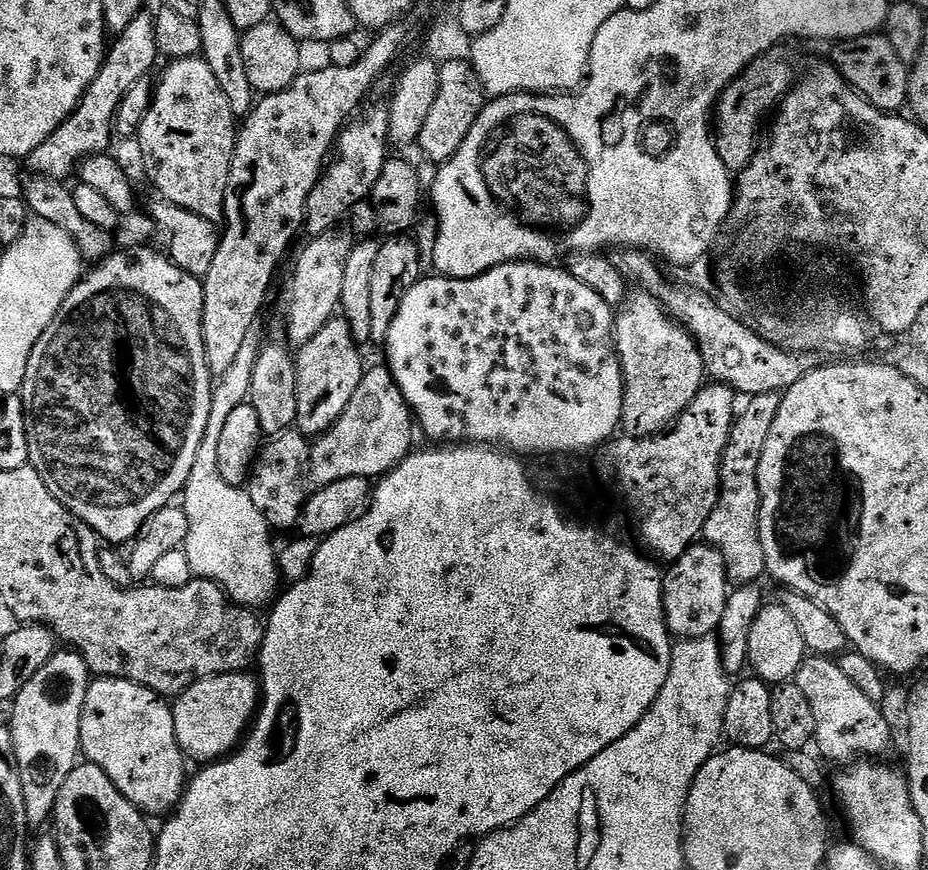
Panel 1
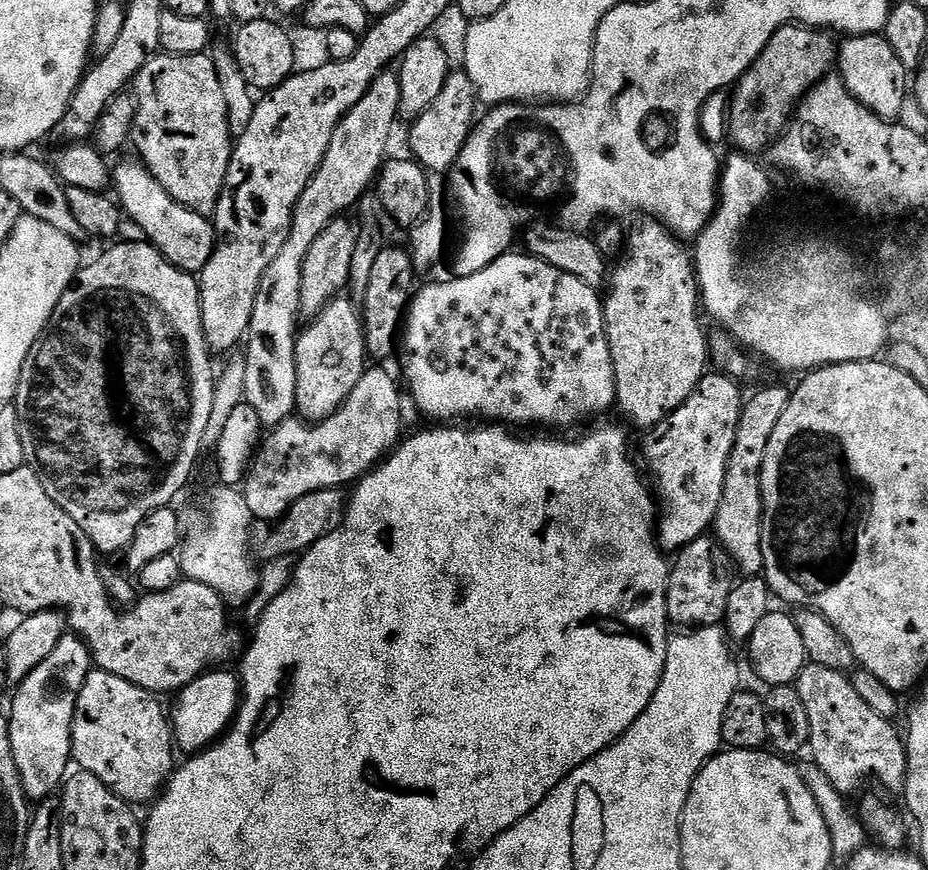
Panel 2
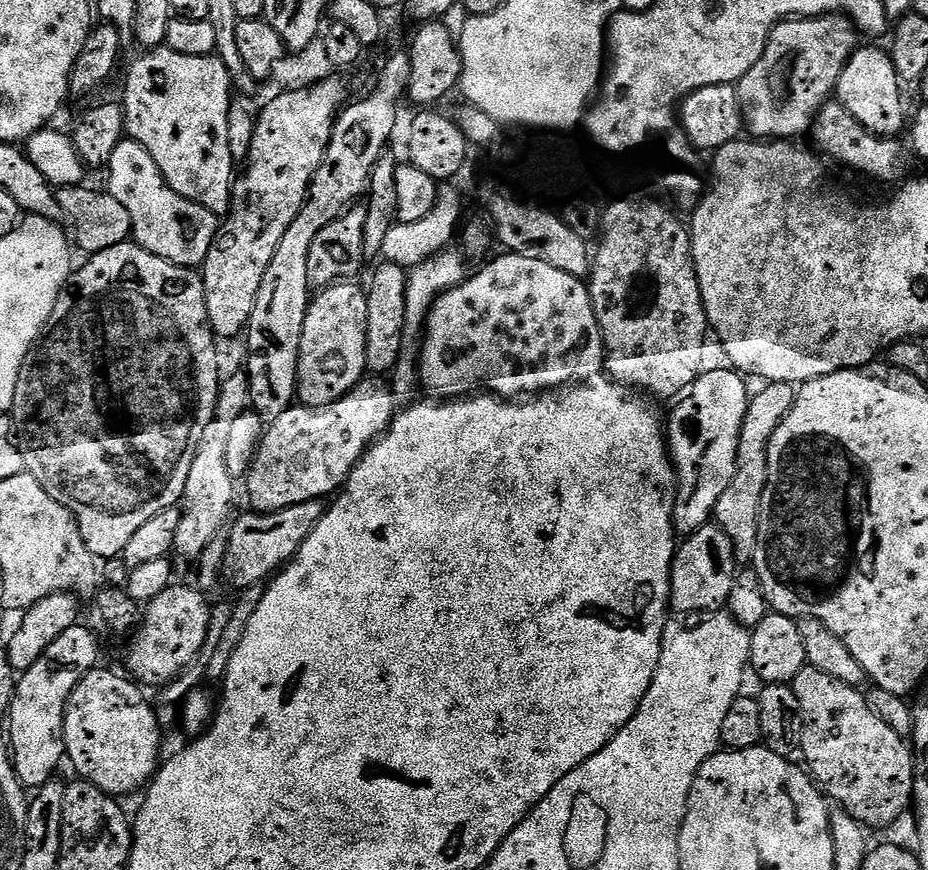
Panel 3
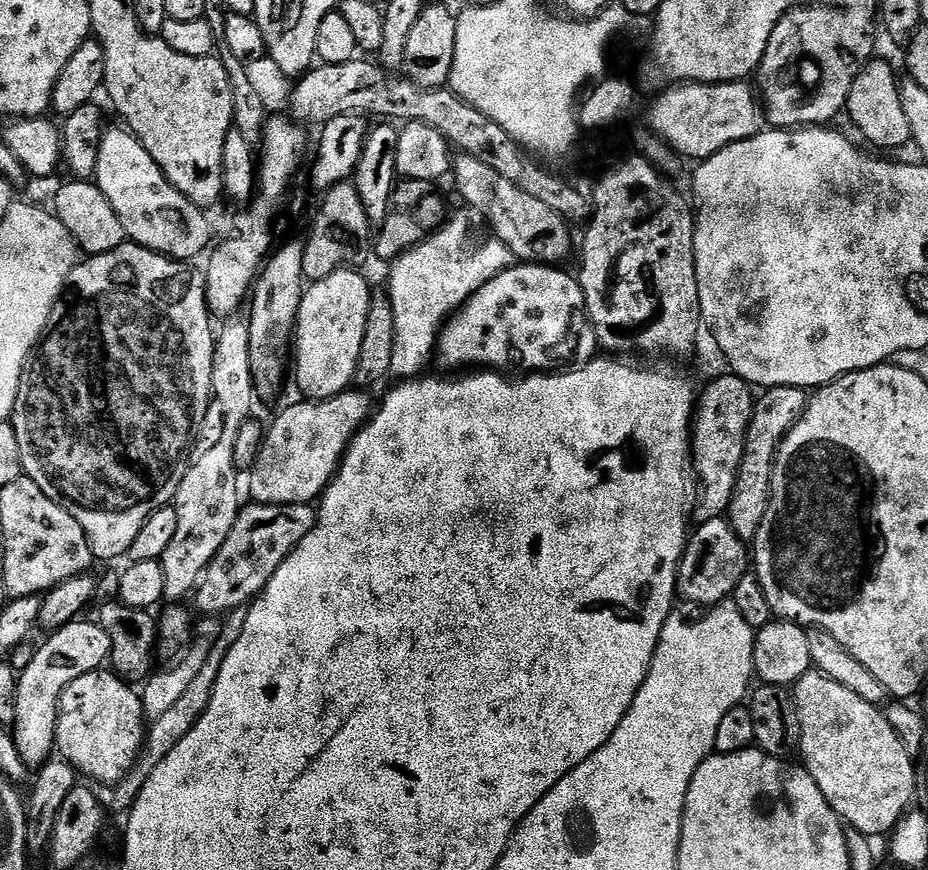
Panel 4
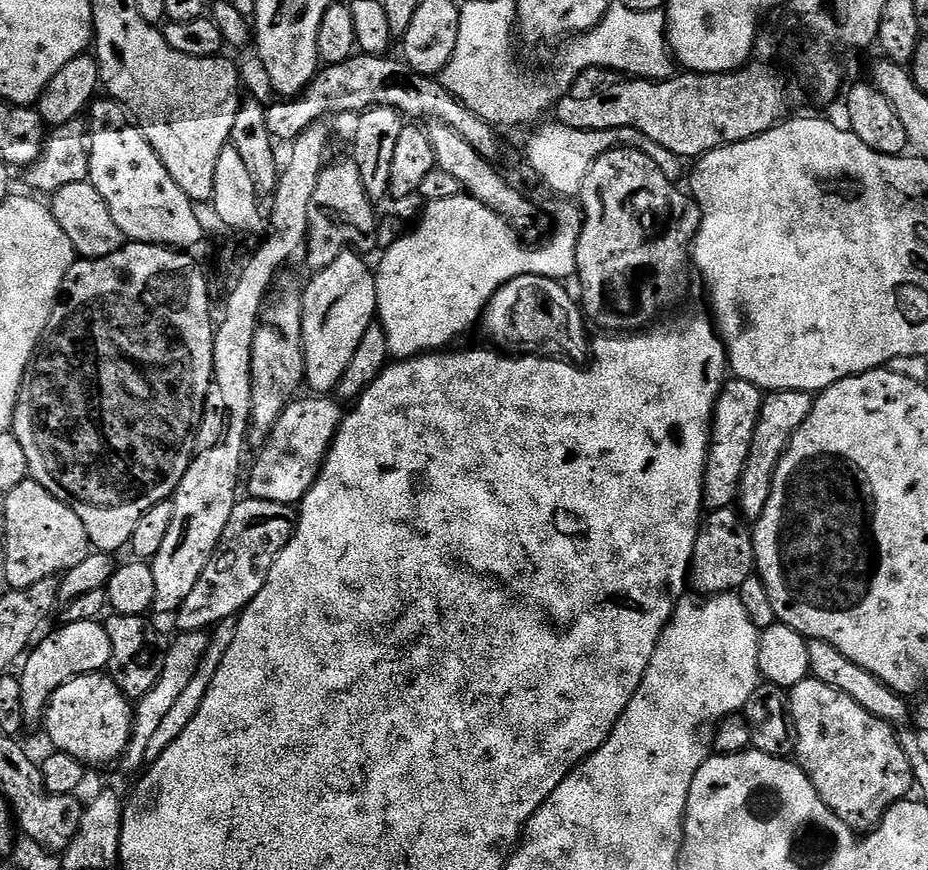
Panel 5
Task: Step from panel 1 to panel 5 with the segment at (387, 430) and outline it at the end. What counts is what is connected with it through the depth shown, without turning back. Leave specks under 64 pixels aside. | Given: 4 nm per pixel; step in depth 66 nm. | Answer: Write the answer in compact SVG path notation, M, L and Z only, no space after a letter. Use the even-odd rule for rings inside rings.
M309 396L310 398L299 397L289 404L284 413L273 426L263 447L259 449L260 457L256 460L256 465L252 468L252 473L247 473L246 488L247 495L253 500L265 500L266 502L282 502L293 506L299 505L304 495L314 486L318 475L318 462L324 461L332 448L332 442L336 438L336 431L340 428L342 419L341 405L328 396ZM340 407L340 408L339 408ZM316 432L321 436L321 440L316 440Z

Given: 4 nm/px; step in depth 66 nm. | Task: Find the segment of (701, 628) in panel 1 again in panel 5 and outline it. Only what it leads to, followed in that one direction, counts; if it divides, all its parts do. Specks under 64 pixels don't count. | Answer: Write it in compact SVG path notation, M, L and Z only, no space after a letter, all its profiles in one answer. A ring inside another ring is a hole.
M735 507L717 508L707 517L696 539L692 555L690 584L705 597L718 596L722 592L735 593L756 572L756 551L752 541L753 529L749 521Z

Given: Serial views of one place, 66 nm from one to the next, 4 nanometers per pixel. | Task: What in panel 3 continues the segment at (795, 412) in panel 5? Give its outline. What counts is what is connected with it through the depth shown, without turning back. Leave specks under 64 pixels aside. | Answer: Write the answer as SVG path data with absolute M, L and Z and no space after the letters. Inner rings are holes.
M771 382L763 385L761 392L751 393L746 418L742 418L742 434L738 438L738 454L736 455L736 473L726 486L726 494L718 498L718 506L714 513L714 523L732 540L736 551L736 559L740 562L752 562L756 558L756 543L760 529L760 503L768 481L768 447L770 438L774 438L774 430L784 420L786 414L796 401L797 385L786 382Z

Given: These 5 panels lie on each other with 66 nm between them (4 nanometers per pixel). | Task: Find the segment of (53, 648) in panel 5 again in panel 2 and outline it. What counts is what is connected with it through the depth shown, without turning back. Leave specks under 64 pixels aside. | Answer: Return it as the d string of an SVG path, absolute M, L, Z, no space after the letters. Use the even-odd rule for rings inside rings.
M65 634L54 646L42 666L31 672L27 678L15 689L16 697L12 700L12 712L8 716L8 733L10 734L10 746L14 754L14 762L18 766L20 784L24 788L25 797L29 801L39 802L49 799L52 791L64 780L68 772L68 764L73 763L72 758L72 715L78 702L78 694L86 682L88 673L93 671L92 653L83 640L75 634Z

